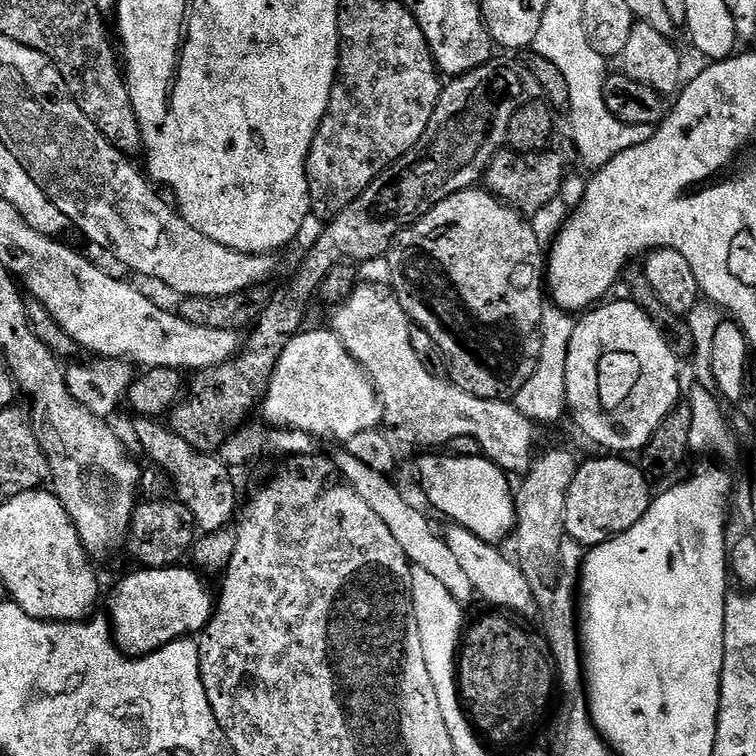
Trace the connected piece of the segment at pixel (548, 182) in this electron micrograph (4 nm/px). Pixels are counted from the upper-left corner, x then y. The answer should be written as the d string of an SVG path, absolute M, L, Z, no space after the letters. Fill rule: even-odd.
M501 150L492 157L492 163L488 165L488 170L482 177L482 184L502 203L521 216L530 218L538 210L542 210L546 202L557 199L565 175L566 168L561 156L552 153L552 150L535 154Z

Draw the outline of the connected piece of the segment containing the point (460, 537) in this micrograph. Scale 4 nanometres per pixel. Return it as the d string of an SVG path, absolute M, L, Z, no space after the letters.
M452 526L449 527L449 529L449 532L446 532L446 539L450 546L450 551L453 552L454 559L462 565L462 570L466 573L467 577L470 578L470 586L472 587L473 593L475 593L479 599L481 596L486 603L493 604L493 606L496 607L493 609L507 610L509 613L517 612L517 614L512 613L517 617L535 617L537 615L537 611L536 603L534 602L534 594L530 590L530 582L526 582L526 578L522 574L522 570L518 570L518 566L513 564L495 543L478 538L470 530L466 530L459 526Z

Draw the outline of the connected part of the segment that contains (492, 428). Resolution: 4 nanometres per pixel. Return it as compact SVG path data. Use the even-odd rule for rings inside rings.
M371 282L361 283L361 288L356 288L340 304L340 309L332 316L331 331L346 346L346 350L358 361L368 379L372 381L373 388L380 401L380 410L383 423L394 433L395 439L401 445L421 444L424 450L428 450L431 444L447 445L448 441L465 436L474 438L478 442L481 453L487 456L493 464L506 474L523 474L532 467L534 451L532 447L536 444L537 425L530 418L526 418L515 403L502 400L483 400L474 398L474 394L466 394L457 384L447 379L439 380L436 376L428 373L425 361L414 350L410 339L409 313L405 312L400 305L399 295L391 292L388 286L381 286Z

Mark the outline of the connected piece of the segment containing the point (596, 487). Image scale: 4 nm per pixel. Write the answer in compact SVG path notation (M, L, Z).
M600 454L597 460L588 460L577 467L566 494L564 531L567 539L577 540L591 550L605 544L609 538L630 530L652 505L654 492L648 489L649 477L631 459L616 454Z

